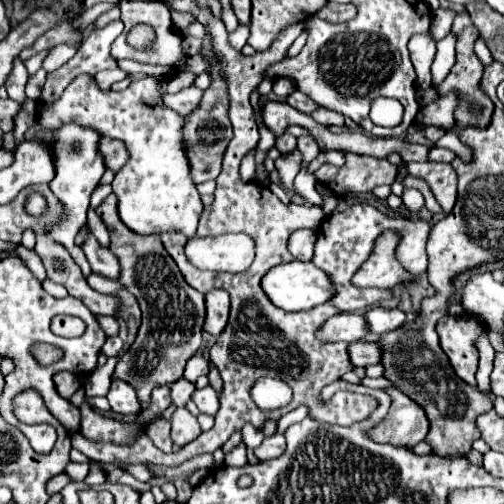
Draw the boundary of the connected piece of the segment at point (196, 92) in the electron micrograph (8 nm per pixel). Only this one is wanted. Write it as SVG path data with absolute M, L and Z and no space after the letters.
M190 86L186 90L180 90L176 94L166 94L164 96L164 102L176 110L180 116L188 116L194 112L194 108L198 108L198 102L202 100L202 94L204 90L196 88L196 86Z

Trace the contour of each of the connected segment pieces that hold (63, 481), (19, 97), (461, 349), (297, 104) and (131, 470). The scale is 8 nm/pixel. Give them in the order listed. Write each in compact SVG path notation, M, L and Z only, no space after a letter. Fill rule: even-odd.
M58 474L58 476L54 476L54 478L50 478L50 482L46 484L46 492L48 494L54 494L54 492L60 492L66 484L70 484L72 480L70 480L70 476L68 474Z
M19 57L16 58L14 61L14 68L12 68L12 72L4 86L8 92L9 98L15 100L19 104L22 104L27 98L25 94L25 85L28 77L29 74L25 65Z
M444 316L440 324L436 324L436 332L454 372L470 386L476 386L478 350L474 344L480 332L488 332L484 322L480 318Z
M294 90L294 92L288 96L288 102L290 102L296 110L300 110L300 112L304 112L304 114L310 114L312 110L318 108L318 104L316 104L312 98L308 98L306 94L302 94L300 90Z
M126 464L124 470L126 470L128 474L132 474L132 476L134 476L136 480L140 480L140 482L148 482L148 480L154 478L154 476L150 476L150 472L146 470L146 466L142 466L142 464Z

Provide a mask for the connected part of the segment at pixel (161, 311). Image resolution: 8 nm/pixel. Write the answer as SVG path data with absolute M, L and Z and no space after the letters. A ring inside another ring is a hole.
M110 194L98 206L98 216L110 228L110 250L118 256L122 266L120 284L136 296L142 310L142 324L134 344L118 358L112 378L124 380L134 386L140 404L148 404L150 392L160 384L172 384L182 378L186 360L196 356L196 352L200 350L202 326L206 318L204 294L188 286L176 262L164 250L156 234L142 236L124 226L124 222L118 218L116 202L116 196Z

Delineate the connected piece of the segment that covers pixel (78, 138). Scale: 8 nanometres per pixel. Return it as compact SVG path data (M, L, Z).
M66 124L56 132L54 138L54 156L56 156L56 178L50 182L52 192L60 198L60 202L66 208L66 220L60 226L50 228L50 236L56 242L62 242L66 246L66 250L70 252L70 256L76 260L76 264L82 268L82 274L88 278L92 274L90 264L86 262L86 254L82 252L82 248L74 246L74 238L78 234L78 230L86 224L86 212L88 212L88 202L90 202L90 194L92 190L98 186L102 174L104 174L104 162L102 162L102 154L98 152L98 140L100 136L94 130L82 128L82 126L74 126L74 124Z

